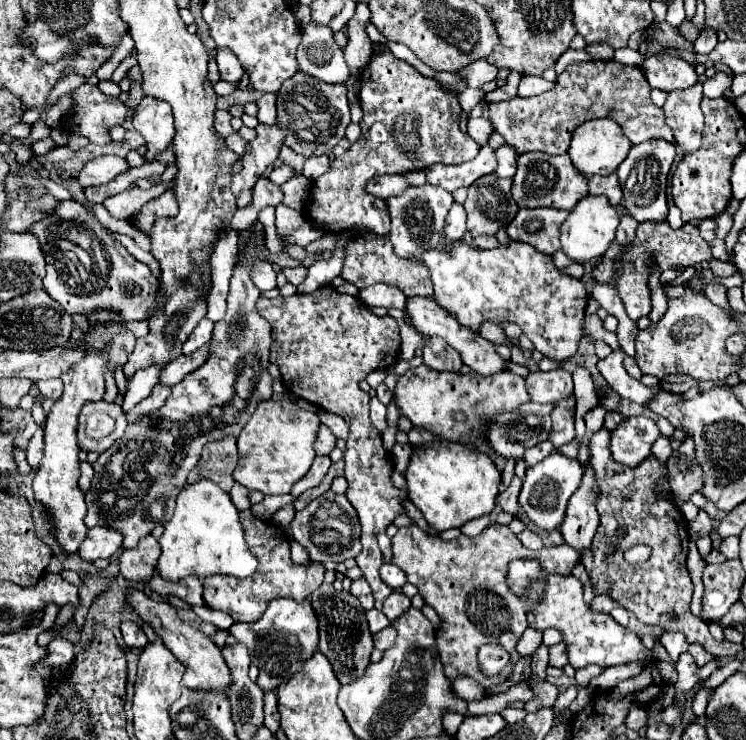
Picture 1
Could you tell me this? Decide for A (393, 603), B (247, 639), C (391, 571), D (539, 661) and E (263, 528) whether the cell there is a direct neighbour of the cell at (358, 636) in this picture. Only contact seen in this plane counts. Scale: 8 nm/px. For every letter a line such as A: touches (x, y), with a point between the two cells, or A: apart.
A: apart
B: touches (317, 623)
C: apart
D: apart
E: touches (315, 591)

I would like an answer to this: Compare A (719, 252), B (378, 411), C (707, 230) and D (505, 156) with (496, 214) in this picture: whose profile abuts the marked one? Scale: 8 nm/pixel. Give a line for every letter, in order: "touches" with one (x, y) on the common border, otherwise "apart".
A: apart
B: apart
C: apart
D: touches (501, 177)

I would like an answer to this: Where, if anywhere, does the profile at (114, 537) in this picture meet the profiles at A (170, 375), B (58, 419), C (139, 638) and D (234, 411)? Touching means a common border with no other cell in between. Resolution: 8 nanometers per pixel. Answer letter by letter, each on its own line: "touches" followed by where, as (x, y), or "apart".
A: apart
B: touches (82, 541)
C: apart
D: touches (117, 531)

